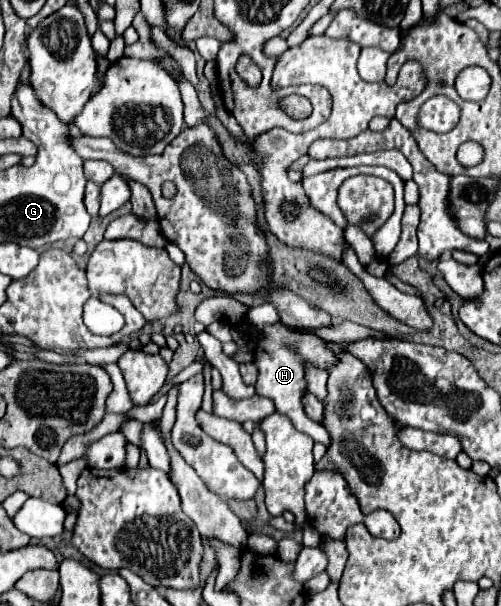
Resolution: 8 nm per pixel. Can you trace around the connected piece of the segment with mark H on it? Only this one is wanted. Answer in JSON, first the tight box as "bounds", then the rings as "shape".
{"bounds":[254,323,338,445],"shape":[[[274,323],[274,325],[266,325],[262,329],[264,337],[260,337],[256,341],[256,349],[254,349],[254,365],[258,367],[258,379],[256,379],[256,393],[262,397],[268,397],[274,401],[276,411],[280,415],[286,415],[292,425],[296,425],[296,429],[300,429],[302,433],[308,433],[314,441],[322,443],[322,445],[330,445],[330,435],[326,433],[324,427],[316,425],[306,413],[304,413],[304,393],[308,391],[306,385],[306,365],[318,365],[324,371],[332,369],[334,365],[338,365],[338,355],[326,345],[326,341],[322,341],[318,335],[314,333],[302,333],[302,331],[294,331],[284,323]]]}

